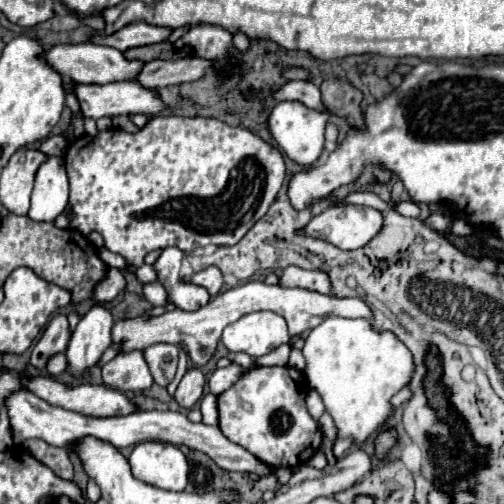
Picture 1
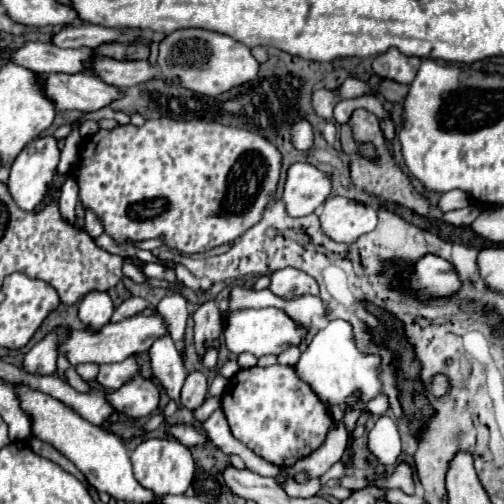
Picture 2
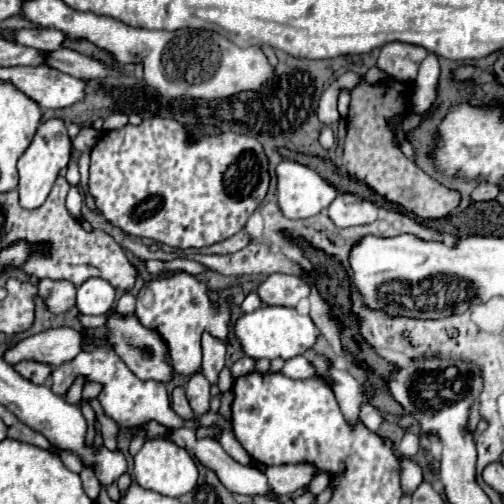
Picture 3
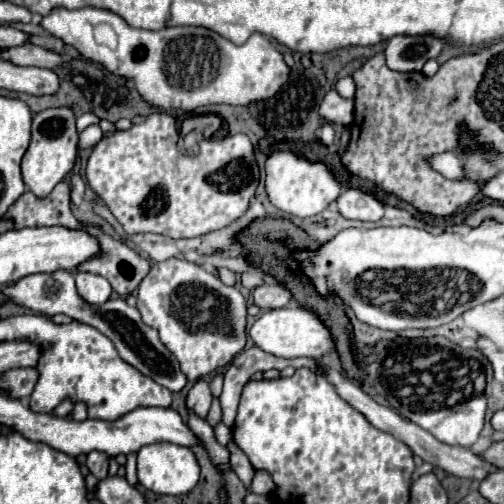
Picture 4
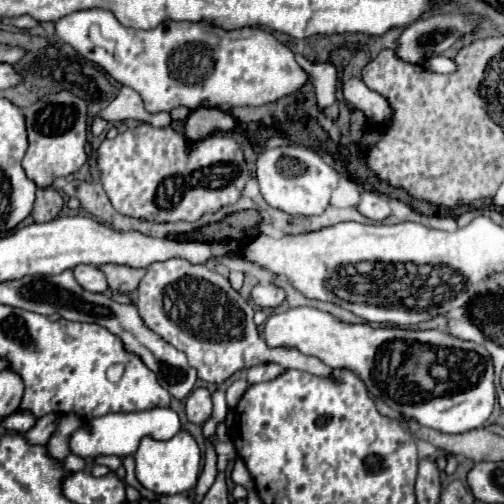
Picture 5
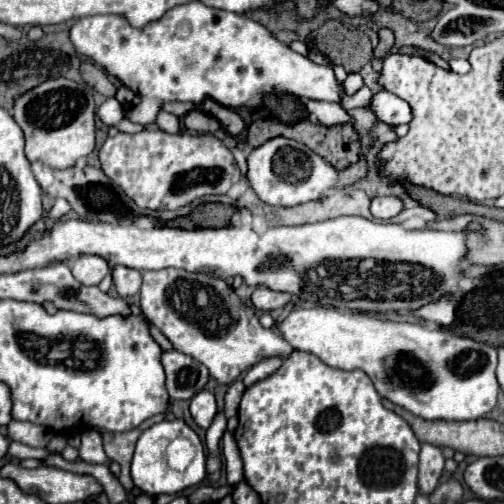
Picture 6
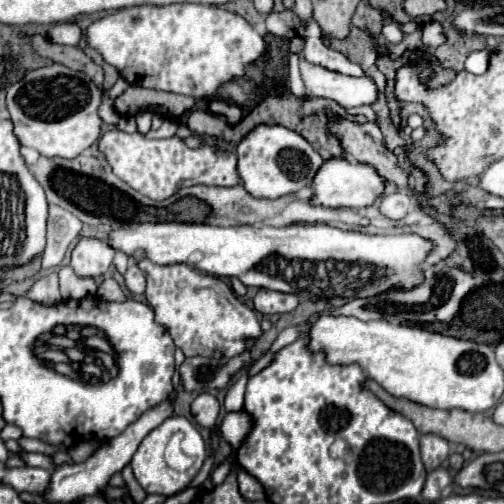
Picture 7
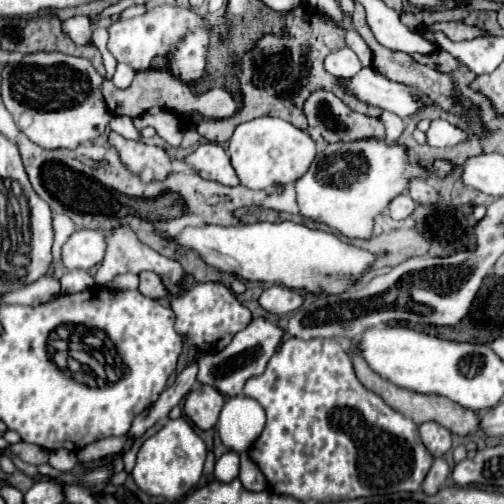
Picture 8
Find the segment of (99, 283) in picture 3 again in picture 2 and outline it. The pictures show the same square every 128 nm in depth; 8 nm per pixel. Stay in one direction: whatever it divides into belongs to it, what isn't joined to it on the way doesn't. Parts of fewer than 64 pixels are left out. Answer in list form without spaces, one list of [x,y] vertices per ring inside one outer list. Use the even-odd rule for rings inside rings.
[[[98,290],[88,292],[80,300],[80,306],[78,306],[80,320],[86,326],[90,326],[92,330],[100,330],[104,324],[108,324],[112,312],[114,312],[114,306],[112,306],[110,294],[108,292],[98,292]]]

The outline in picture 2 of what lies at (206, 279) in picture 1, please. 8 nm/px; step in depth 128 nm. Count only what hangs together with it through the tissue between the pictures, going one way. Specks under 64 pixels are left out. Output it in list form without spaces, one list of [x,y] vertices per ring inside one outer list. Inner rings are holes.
[[[144,264],[144,274],[150,278],[150,282],[154,280],[164,280],[164,282],[176,282],[176,274],[170,268],[162,268],[160,264]]]

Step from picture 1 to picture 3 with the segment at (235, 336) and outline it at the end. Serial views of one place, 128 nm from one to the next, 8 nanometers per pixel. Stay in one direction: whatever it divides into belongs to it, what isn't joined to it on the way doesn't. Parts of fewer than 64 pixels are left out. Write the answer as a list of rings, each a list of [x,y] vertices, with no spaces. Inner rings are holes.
[[[262,306],[250,314],[244,314],[242,318],[238,318],[234,330],[242,342],[244,354],[256,360],[260,358],[288,360],[294,356],[302,356],[308,348],[316,344],[316,326],[312,318],[302,316],[294,308],[284,308],[284,306]]]

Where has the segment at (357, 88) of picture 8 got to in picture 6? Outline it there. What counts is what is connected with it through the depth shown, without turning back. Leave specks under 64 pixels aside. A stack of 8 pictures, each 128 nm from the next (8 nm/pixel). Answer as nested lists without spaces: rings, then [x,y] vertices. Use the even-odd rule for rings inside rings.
[[[182,4],[168,10],[160,20],[148,22],[144,28],[134,28],[124,16],[104,14],[80,18],[72,30],[70,40],[80,54],[86,54],[104,70],[116,76],[126,88],[138,92],[142,102],[128,112],[128,120],[140,124],[154,124],[160,111],[160,104],[174,100],[172,96],[186,96],[186,102],[200,104],[204,98],[212,98],[222,106],[238,108],[246,100],[262,92],[288,92],[298,98],[312,98],[324,102],[342,102],[344,84],[336,80],[334,70],[310,62],[306,56],[296,54],[290,46],[278,42],[262,24],[250,20],[244,14],[224,12],[208,8],[204,4]]]

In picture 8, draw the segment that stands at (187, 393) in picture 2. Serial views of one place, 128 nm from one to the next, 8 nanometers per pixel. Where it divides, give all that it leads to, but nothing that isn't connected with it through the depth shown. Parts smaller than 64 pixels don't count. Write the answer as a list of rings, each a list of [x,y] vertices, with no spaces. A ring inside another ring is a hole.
[[[196,384],[192,392],[186,396],[186,416],[200,430],[210,430],[218,422],[218,414],[224,406],[224,396],[218,388]]]

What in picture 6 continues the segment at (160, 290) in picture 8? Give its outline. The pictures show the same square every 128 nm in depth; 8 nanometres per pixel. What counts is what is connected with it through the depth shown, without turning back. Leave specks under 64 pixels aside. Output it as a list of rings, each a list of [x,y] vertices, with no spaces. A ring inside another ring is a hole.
[[[116,266],[112,272],[112,280],[122,298],[138,294],[140,286],[142,286],[142,274],[128,266]]]

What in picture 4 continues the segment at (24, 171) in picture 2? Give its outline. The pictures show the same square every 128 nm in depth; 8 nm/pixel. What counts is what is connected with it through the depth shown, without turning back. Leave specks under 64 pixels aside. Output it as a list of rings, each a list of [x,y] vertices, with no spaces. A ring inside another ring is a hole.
[[[70,106],[60,108],[46,108],[32,116],[32,140],[30,148],[22,158],[22,176],[36,196],[44,198],[52,192],[52,188],[64,180],[78,158],[78,130],[76,130],[76,116]]]

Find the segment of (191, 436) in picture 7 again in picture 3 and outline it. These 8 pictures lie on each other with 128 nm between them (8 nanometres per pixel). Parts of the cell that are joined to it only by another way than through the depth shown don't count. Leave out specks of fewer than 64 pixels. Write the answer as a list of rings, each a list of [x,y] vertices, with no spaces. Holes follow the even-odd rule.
[[[158,438],[158,440],[146,440],[142,450],[134,456],[134,476],[142,488],[178,498],[196,486],[198,468],[196,468],[194,458],[184,448],[176,446],[170,440]]]

